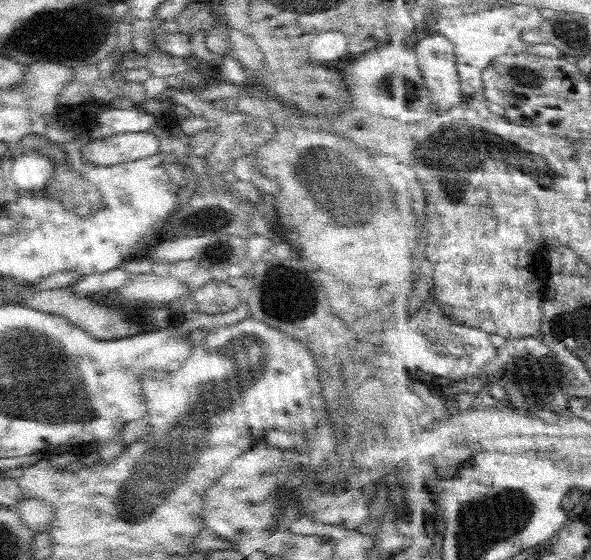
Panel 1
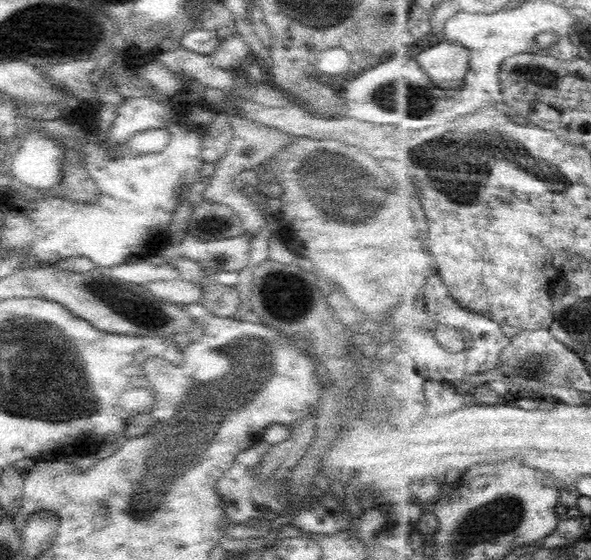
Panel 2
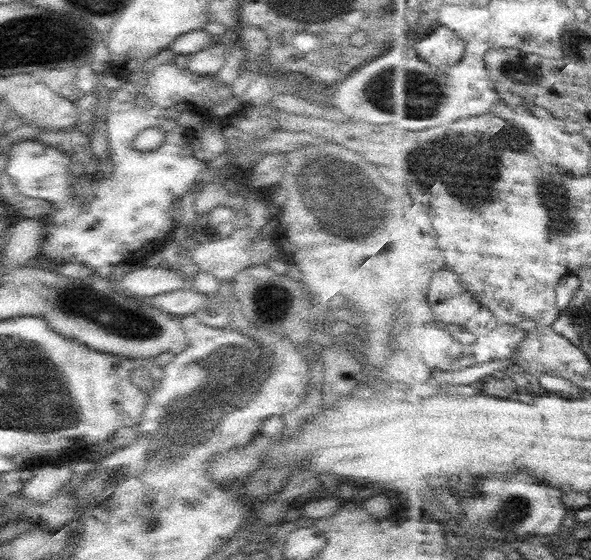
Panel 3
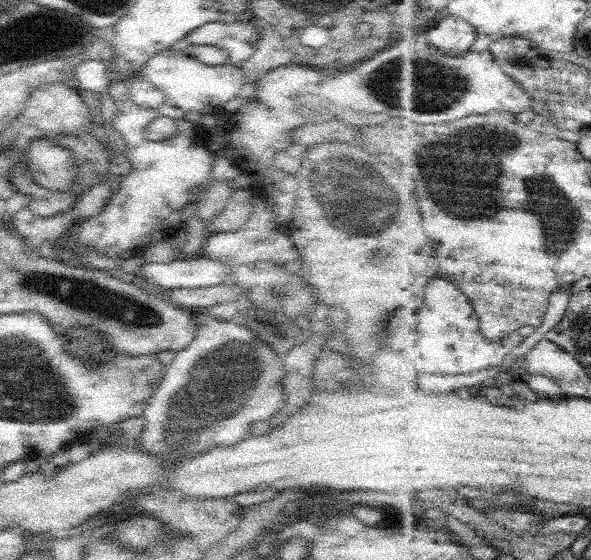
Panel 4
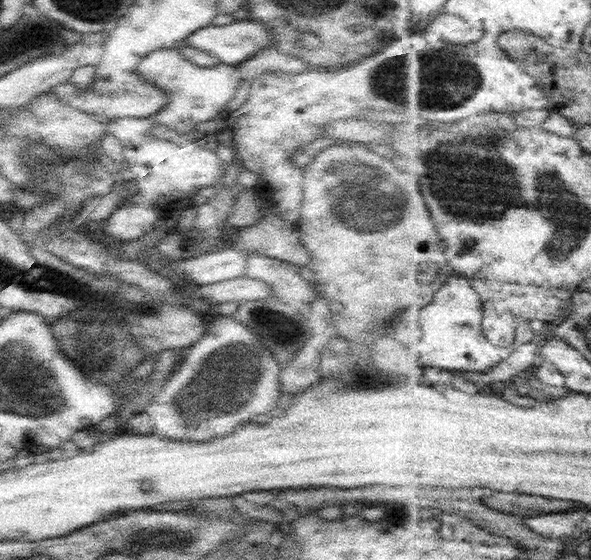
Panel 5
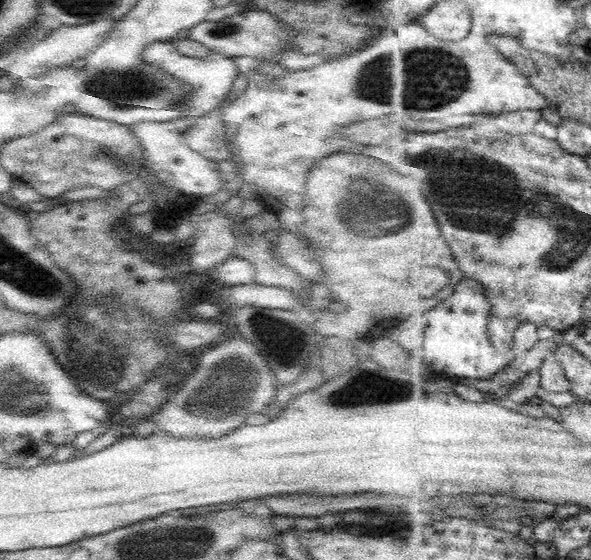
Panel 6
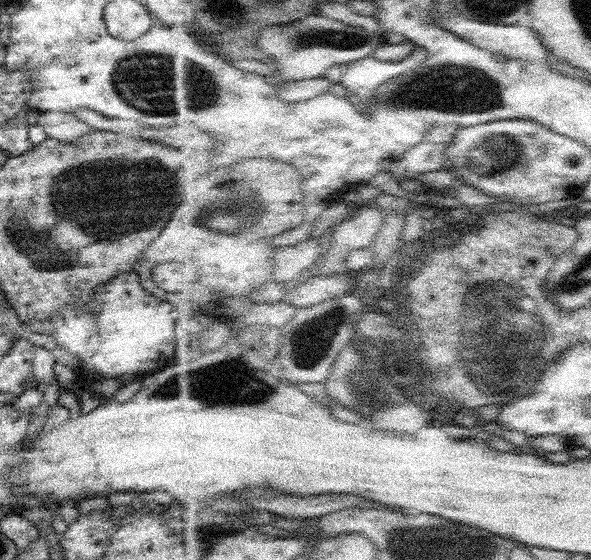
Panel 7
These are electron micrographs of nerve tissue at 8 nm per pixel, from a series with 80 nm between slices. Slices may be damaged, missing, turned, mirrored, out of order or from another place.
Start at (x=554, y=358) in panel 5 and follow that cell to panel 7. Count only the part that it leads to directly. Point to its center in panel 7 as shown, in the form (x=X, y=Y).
(x=2, y=385)

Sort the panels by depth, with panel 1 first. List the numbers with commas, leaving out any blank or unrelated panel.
1, 2, 3, 4, 5, 6, 7

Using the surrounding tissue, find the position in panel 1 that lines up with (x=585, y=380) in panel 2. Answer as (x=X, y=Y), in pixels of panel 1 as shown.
(x=589, y=387)

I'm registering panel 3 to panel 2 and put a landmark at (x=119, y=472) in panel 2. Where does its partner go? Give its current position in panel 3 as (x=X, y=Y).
(x=112, y=480)

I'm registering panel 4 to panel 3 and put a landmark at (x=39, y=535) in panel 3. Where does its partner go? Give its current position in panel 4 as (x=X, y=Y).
(x=47, y=528)

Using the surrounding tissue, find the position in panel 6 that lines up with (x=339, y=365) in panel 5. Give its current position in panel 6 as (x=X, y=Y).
(x=343, y=372)

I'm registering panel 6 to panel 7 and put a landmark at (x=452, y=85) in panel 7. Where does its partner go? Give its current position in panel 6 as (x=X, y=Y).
(x=127, y=81)

